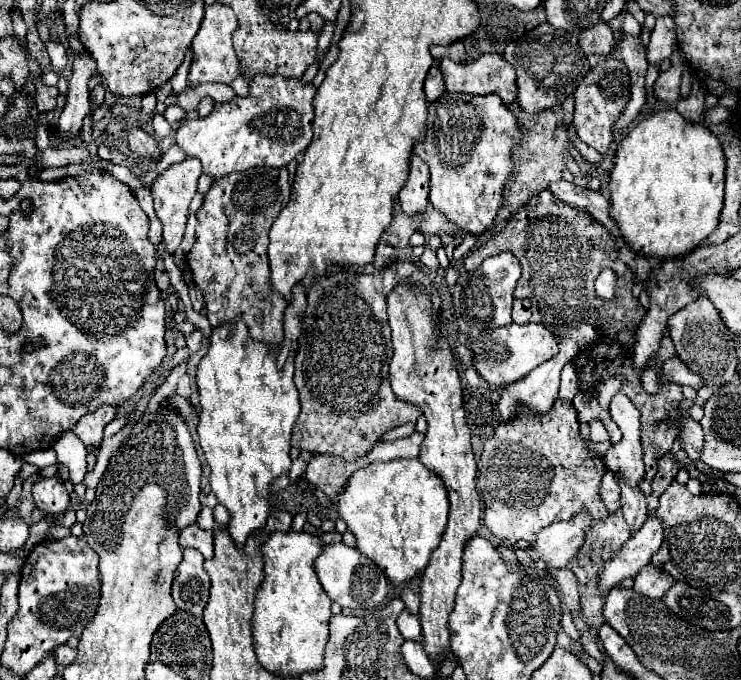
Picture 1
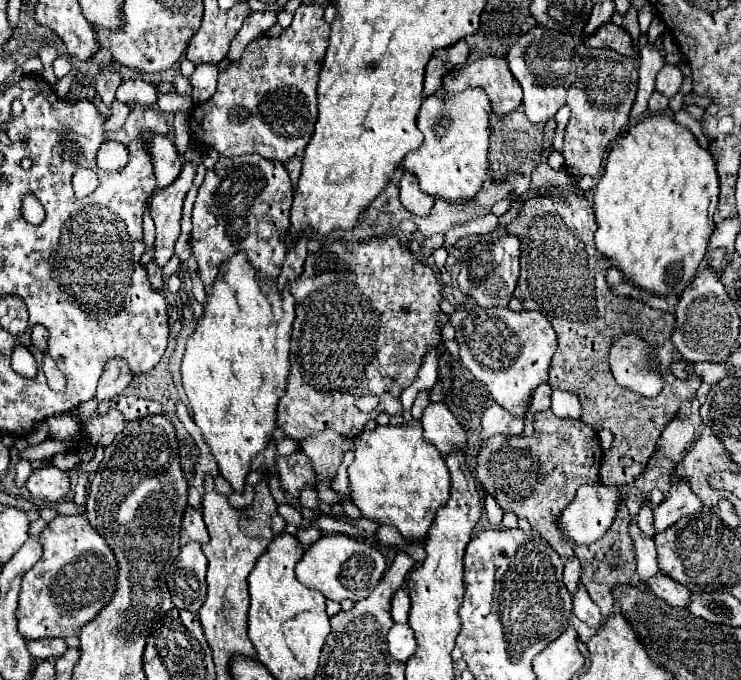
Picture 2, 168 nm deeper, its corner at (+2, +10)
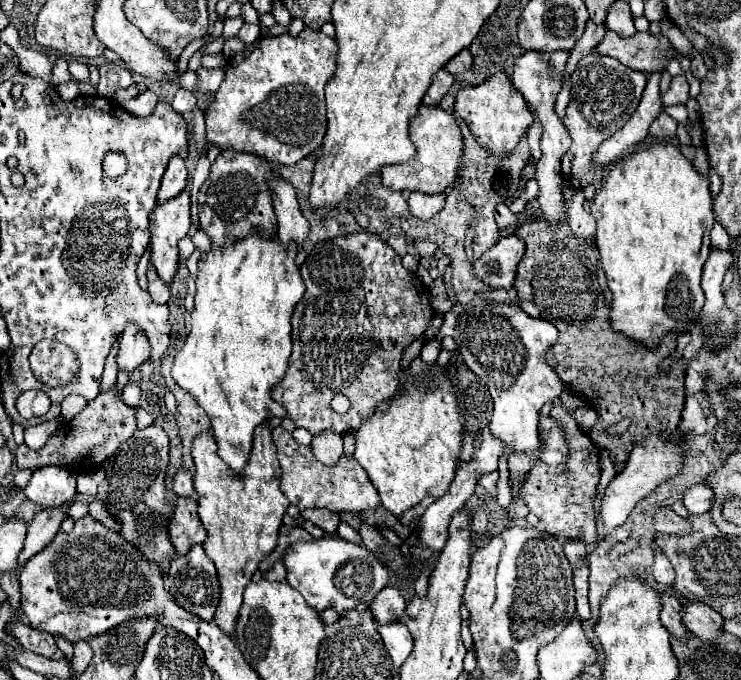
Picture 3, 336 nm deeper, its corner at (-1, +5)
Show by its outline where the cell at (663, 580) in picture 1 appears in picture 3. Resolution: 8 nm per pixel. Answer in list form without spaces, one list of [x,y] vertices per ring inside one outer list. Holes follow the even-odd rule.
[[[686,600],[682,604],[682,622],[684,626],[704,640],[716,640],[722,634],[722,616],[704,602]]]

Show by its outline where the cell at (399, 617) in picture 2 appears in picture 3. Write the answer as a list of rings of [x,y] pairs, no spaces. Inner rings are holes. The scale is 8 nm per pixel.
[[[386,586],[372,600],[370,610],[372,610],[374,618],[378,620],[378,624],[394,624],[406,612],[406,600],[404,600],[404,596],[400,594],[398,588]]]

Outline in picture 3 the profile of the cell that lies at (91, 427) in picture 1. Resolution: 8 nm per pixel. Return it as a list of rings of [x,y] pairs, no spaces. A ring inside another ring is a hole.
[[[128,324],[128,330],[120,336],[120,350],[116,356],[118,370],[132,374],[142,362],[148,360],[148,342],[144,342],[144,334],[136,330],[136,326]]]

